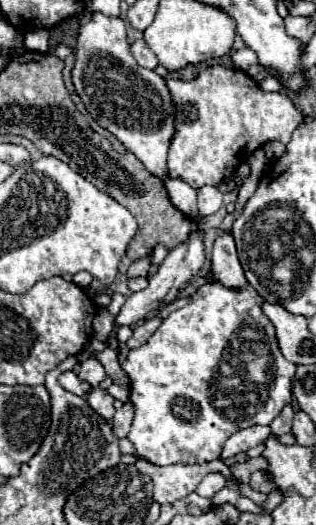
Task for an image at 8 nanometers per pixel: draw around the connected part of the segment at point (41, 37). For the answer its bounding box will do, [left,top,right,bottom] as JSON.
[25,29,49,53]

